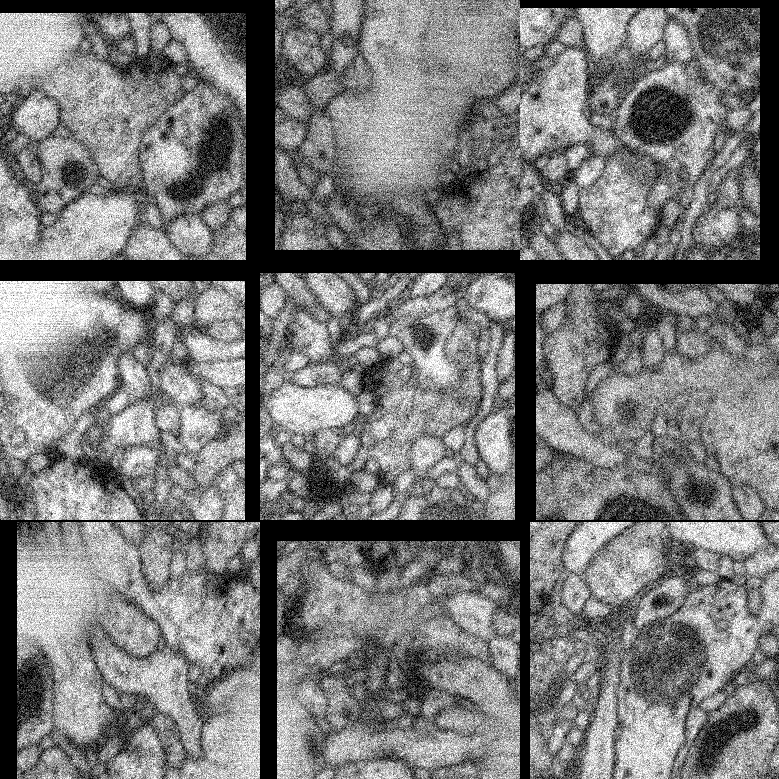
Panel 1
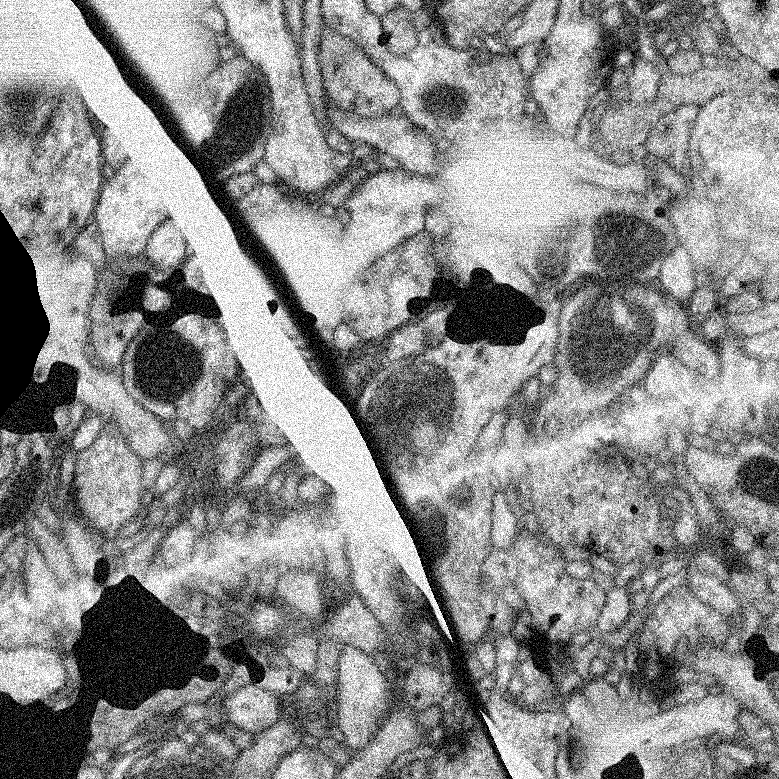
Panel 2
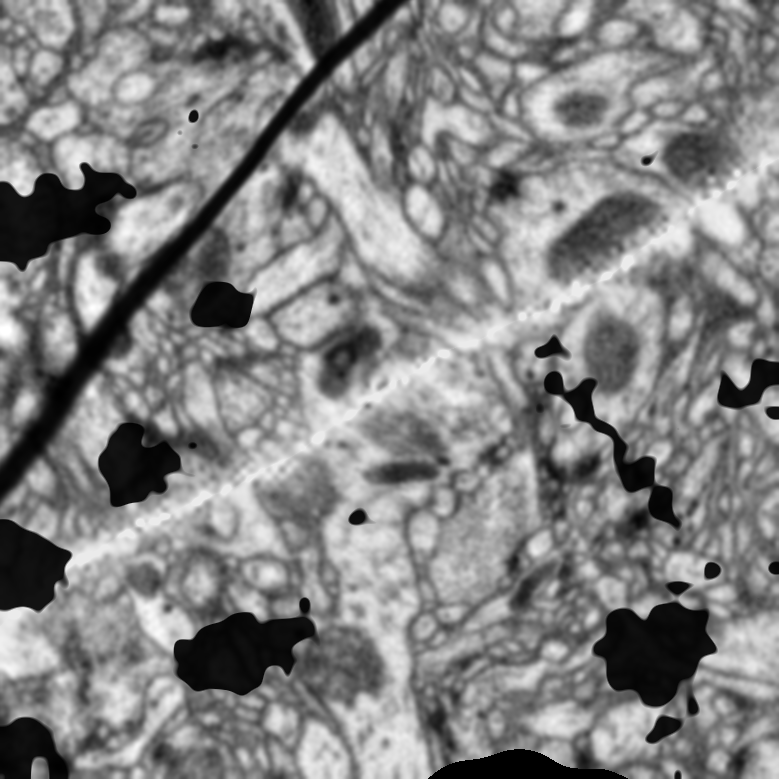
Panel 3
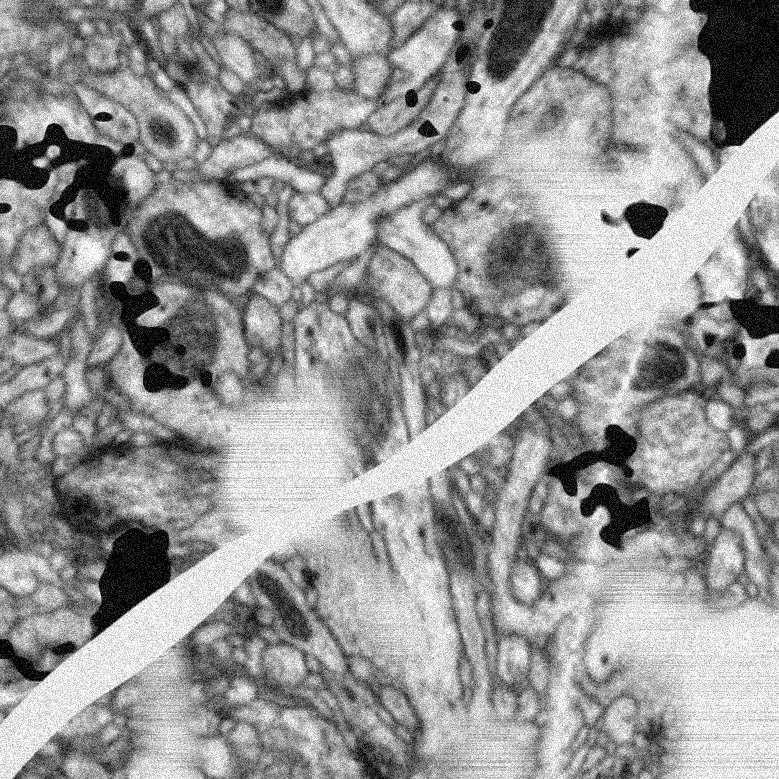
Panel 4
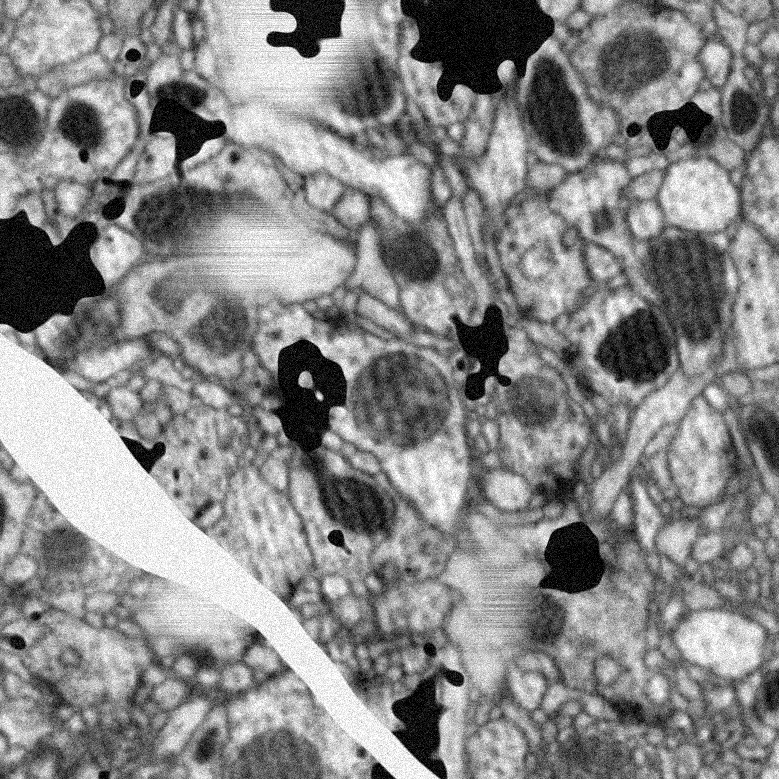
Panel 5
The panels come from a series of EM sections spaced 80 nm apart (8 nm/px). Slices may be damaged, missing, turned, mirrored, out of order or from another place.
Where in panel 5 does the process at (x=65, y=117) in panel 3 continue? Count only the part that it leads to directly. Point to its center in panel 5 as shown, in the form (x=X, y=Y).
(x=718, y=57)

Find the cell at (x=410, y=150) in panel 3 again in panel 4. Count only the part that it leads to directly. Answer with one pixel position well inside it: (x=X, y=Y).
(x=306, y=182)

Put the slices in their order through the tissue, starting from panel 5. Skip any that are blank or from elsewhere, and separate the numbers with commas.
5, 2, 1, 4, 3

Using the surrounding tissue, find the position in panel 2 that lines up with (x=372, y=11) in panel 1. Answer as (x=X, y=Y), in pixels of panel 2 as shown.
(x=361, y=548)

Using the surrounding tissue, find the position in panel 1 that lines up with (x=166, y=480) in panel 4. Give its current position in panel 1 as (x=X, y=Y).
(x=64, y=508)

